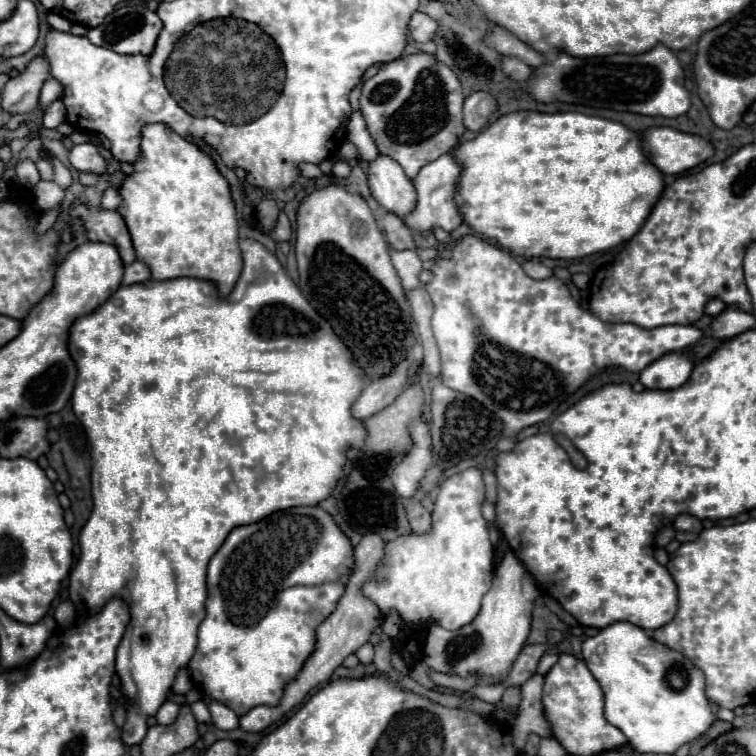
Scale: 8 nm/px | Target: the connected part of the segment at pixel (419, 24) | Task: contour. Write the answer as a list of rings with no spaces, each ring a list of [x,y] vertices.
[[[416,11],[412,15],[412,19],[410,19],[410,33],[412,33],[414,41],[426,43],[426,41],[434,39],[434,35],[438,33],[438,25],[426,13],[418,13]]]

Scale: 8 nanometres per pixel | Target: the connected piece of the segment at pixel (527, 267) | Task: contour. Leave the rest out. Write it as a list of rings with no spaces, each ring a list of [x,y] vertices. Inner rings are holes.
[[[526,259],[522,263],[522,269],[532,277],[532,279],[546,279],[552,275],[552,269],[548,269],[546,265],[542,265],[540,261],[532,261],[532,259]]]

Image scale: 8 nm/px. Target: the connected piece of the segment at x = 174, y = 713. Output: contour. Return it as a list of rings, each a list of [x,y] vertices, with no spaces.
[[[168,699],[168,701],[158,709],[156,719],[158,719],[160,725],[170,725],[170,723],[174,723],[174,719],[178,717],[178,711],[180,711],[180,705],[178,705],[176,701]]]

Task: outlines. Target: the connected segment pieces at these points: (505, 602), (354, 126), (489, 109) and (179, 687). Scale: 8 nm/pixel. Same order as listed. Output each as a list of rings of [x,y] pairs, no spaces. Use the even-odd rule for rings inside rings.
[[[510,551],[504,555],[498,565],[492,581],[492,589],[482,599],[482,609],[476,619],[458,631],[446,631],[438,625],[432,625],[426,635],[422,649],[422,661],[432,669],[446,675],[458,677],[476,677],[480,683],[496,685],[500,683],[514,665],[518,653],[522,651],[526,637],[530,633],[530,615],[534,599],[538,597],[534,579],[528,575],[526,567]],[[456,641],[456,653],[454,653]]]
[[[352,113],[350,115],[350,121],[348,121],[348,141],[352,141],[358,151],[360,151],[360,157],[370,161],[370,159],[378,159],[378,149],[366,129],[366,123],[362,119],[360,113]]]
[[[476,91],[464,101],[464,127],[468,131],[482,131],[490,115],[496,111],[496,99],[486,91]]]
[[[182,669],[176,679],[174,679],[174,685],[172,685],[172,693],[188,693],[192,689],[192,681],[190,681],[190,675],[188,675],[188,669]]]

